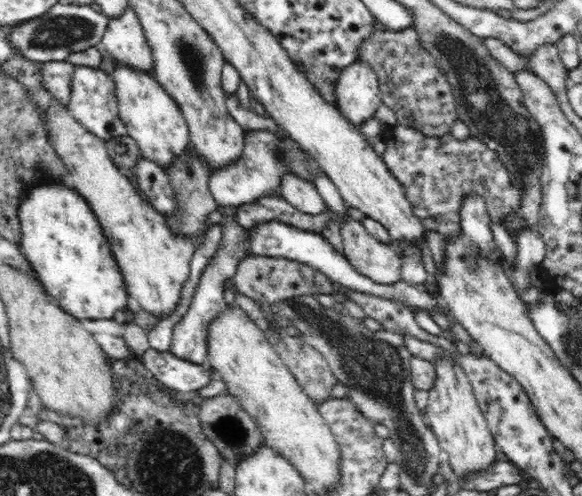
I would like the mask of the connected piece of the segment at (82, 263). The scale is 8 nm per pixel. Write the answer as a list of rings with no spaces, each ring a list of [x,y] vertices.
[[[57,181],[31,185],[22,192],[18,206],[20,221],[20,249],[28,260],[37,278],[49,294],[71,317],[75,319],[113,319],[115,311],[126,308],[126,285],[120,268],[116,263],[109,241],[99,225],[96,214],[88,202],[73,187]]]

